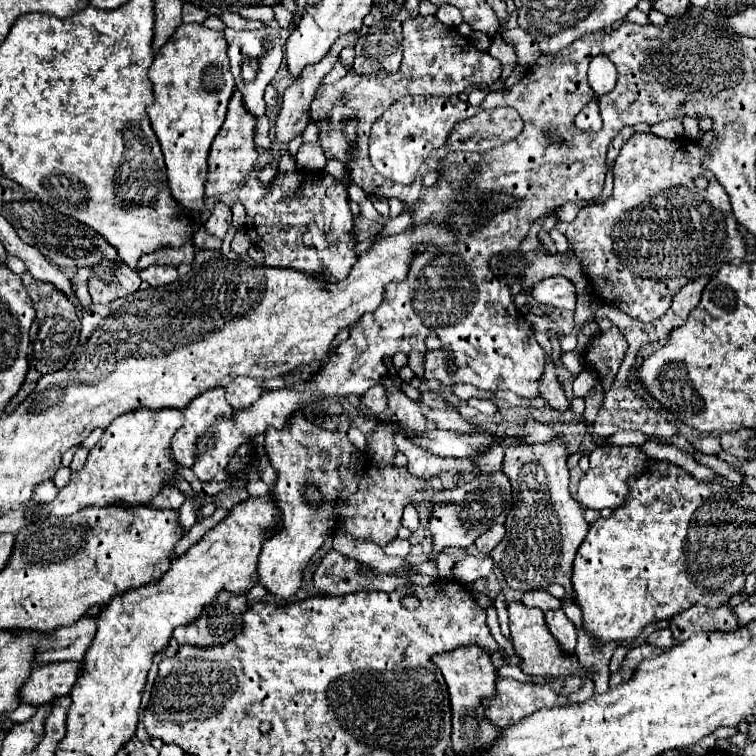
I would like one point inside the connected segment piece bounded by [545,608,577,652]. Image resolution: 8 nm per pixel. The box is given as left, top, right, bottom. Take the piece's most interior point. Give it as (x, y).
(561, 627)

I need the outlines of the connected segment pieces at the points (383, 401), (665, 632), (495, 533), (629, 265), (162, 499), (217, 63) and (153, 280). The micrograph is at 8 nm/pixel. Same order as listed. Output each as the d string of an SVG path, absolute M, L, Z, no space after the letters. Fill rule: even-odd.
M381 384L370 388L360 399L359 408L367 416L379 416L389 404L389 392Z
M659 628L659 630L655 630L655 632L647 638L647 644L657 646L657 648L661 648L661 650L669 650L669 648L675 644L673 632L671 632L669 628Z
M491 526L485 534L481 534L477 540L475 540L475 548L481 552L481 554L489 554L505 536L505 528L503 526Z
M651 132L633 134L621 148L613 164L613 194L607 202L585 206L573 222L557 222L571 244L571 250L581 260L583 274L589 278L591 294L597 302L613 304L639 322L655 322L673 302L673 296L687 282L709 276L721 262L741 262L745 256L745 240L731 210L727 190L717 178L703 168L703 158L709 154L705 146L691 138L665 140ZM703 176L707 188L697 188L695 178Z
M175 486L173 488L163 488L157 494L157 498L153 500L153 504L157 508L175 508L175 510L179 510L183 502L185 502L185 494L179 488L175 488Z
M181 24L155 54L149 78L153 82L155 104L147 108L147 114L165 156L169 190L183 208L203 212L209 148L225 120L227 102L235 90L223 34L201 24Z
M151 266L143 272L139 272L141 280L145 280L149 286L165 286L165 284L173 284L179 280L179 272L177 268L171 266Z

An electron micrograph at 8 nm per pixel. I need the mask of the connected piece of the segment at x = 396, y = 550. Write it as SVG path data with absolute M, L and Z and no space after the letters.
M395 538L385 548L385 554L389 554L389 556L401 556L401 558L405 558L409 552L411 552L409 540L401 540L401 538Z

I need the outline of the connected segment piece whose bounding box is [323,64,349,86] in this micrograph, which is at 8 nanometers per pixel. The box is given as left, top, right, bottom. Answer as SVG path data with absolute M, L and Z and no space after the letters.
M335 64L333 68L331 68L331 72L323 78L323 84L325 86L329 86L329 84L335 84L337 80L341 80L343 76L345 76L345 72L349 72L349 68L345 68L343 64Z

